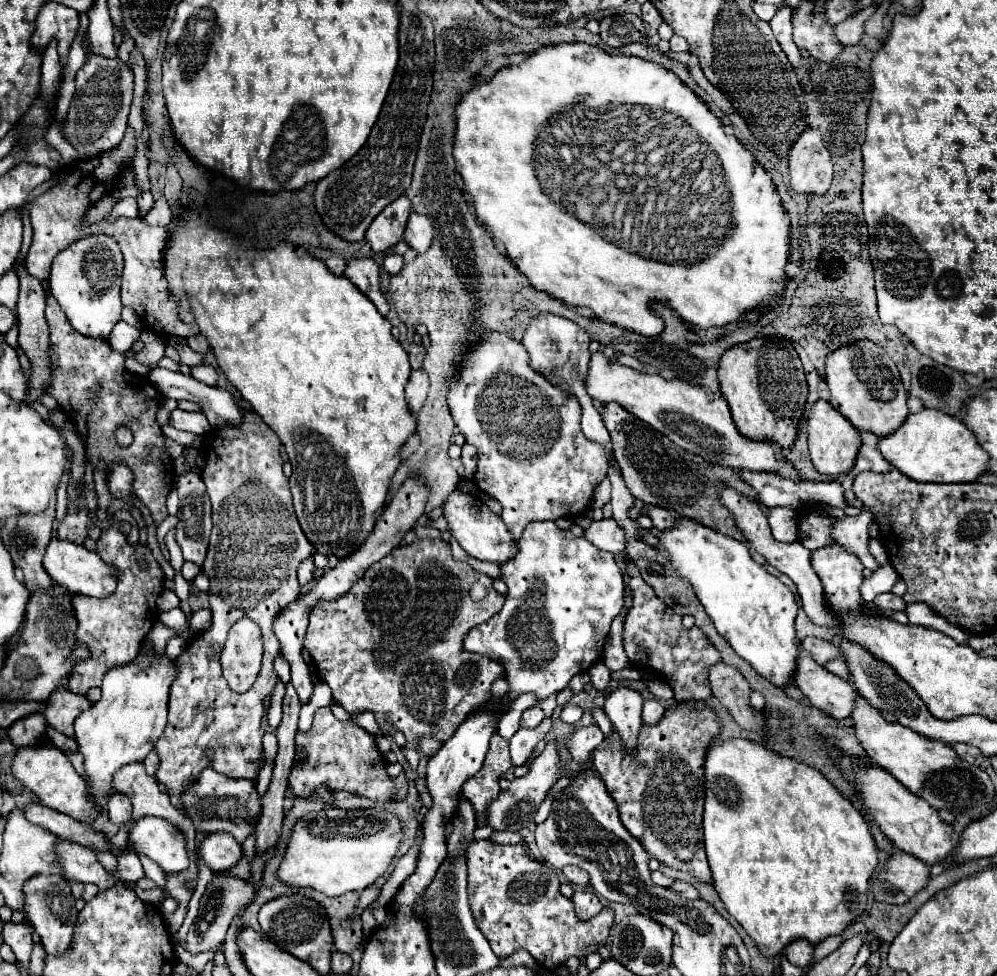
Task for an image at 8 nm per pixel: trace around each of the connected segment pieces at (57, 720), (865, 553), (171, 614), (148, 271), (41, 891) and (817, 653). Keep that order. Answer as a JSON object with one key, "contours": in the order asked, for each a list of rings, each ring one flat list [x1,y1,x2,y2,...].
{"contours":[[[57,690,47,700,47,708,43,710,43,716,47,718,49,726,57,732,75,738,73,722,79,716,79,710,89,710,91,702,85,696,77,696,67,690]],[[865,510,857,516,835,518,835,522,831,526,831,538,837,544,841,544,845,550,857,554,865,568,877,570,877,562,869,554,869,548,867,548,867,544,871,540,869,538,869,524,871,524,871,516]],[[173,608,169,612,161,612,159,622,169,626,171,630,175,630,177,634,183,634,187,630,187,618,185,618,185,614,179,608]],[[119,218,113,226,107,226,105,232,119,242,119,248,123,254,123,274,121,274,123,306,135,308,145,330,161,338,165,338,167,334,177,334,183,338,199,334,199,328,195,324,185,324,179,318,179,310,177,310,179,304,169,294,169,284,165,278,165,250,167,250,167,240,171,240,169,226,149,226,141,218,135,218,135,220]],[[33,876,25,884,25,916,33,922,35,932,41,936,41,944,49,956,63,956,73,944,73,928,77,922,75,898,63,876]],[[803,638,799,642,799,646,811,654,811,658,817,662,817,664,825,664,827,660,831,658,843,658,843,654,839,652,839,646,827,642,827,640,819,640,819,638]]]}

